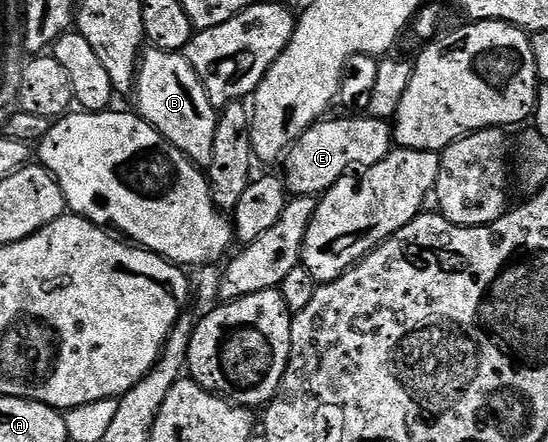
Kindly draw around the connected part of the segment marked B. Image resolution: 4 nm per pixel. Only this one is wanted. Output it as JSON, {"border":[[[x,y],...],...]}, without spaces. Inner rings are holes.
{"border":[[[147,48],[140,58],[136,82],[137,112],[164,139],[172,142],[192,163],[209,167],[212,163],[212,146],[216,144],[216,127],[219,110],[208,99],[204,83],[196,71],[186,62],[181,52]]]}

